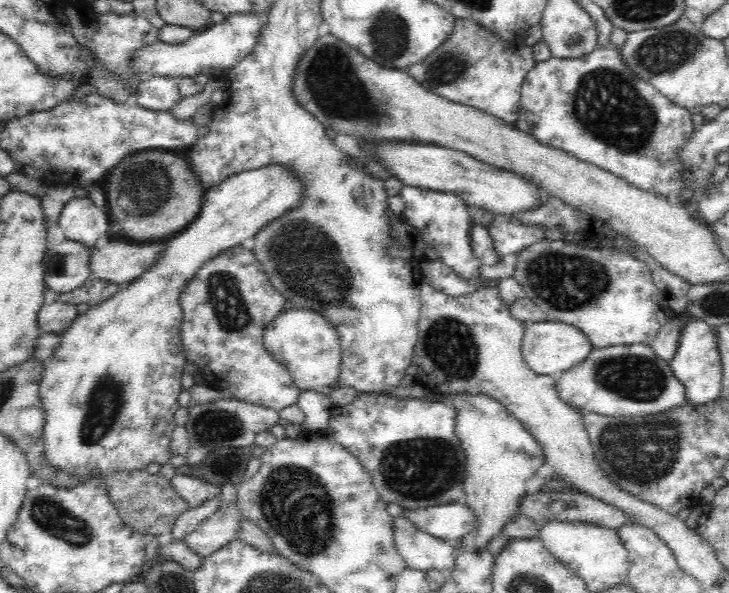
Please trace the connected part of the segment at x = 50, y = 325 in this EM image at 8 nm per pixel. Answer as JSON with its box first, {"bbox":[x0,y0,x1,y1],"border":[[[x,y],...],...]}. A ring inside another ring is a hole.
{"bbox":[37,301,79,334],"border":[[[47,301],[39,308],[37,314],[37,327],[40,333],[61,334],[79,316],[76,304],[66,302]]]}

